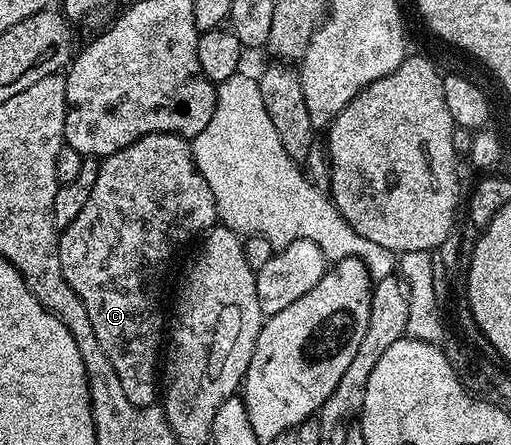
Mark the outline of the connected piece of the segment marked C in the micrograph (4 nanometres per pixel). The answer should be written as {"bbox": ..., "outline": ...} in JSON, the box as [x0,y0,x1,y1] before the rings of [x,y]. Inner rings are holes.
{"bbox":[58,134,216,408],"outline":[[[142,134],[141,137],[130,142],[125,148],[106,155],[100,162],[103,163],[100,164],[99,171],[95,174],[95,182],[90,183],[91,191],[85,200],[85,208],[81,208],[81,212],[77,214],[77,220],[73,220],[73,224],[66,227],[58,235],[59,267],[69,284],[69,288],[73,288],[73,292],[81,300],[85,312],[89,314],[89,324],[93,326],[93,336],[97,336],[97,344],[101,346],[101,352],[107,358],[110,373],[111,370],[115,373],[116,379],[114,378],[114,381],[117,383],[118,389],[127,397],[131,408],[146,408],[156,405],[157,402],[155,365],[159,362],[159,318],[155,315],[155,309],[158,308],[159,301],[163,298],[163,286],[155,281],[162,276],[167,261],[174,256],[175,249],[182,242],[189,241],[194,234],[200,233],[199,235],[202,235],[208,228],[216,225],[215,201],[209,184],[205,184],[201,172],[195,167],[195,156],[191,152],[191,142],[178,134]]]}

